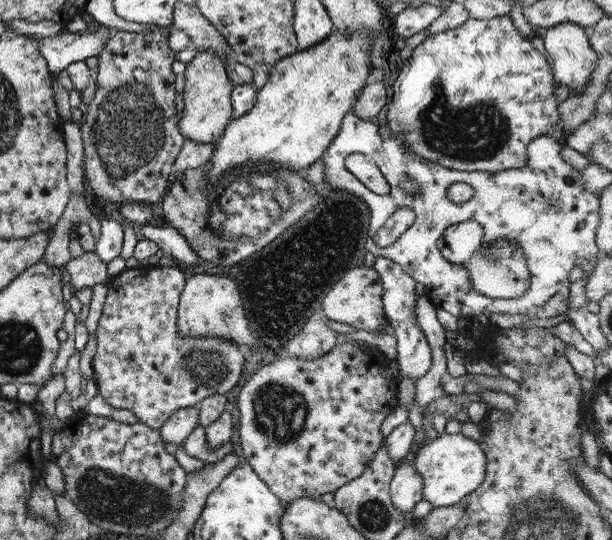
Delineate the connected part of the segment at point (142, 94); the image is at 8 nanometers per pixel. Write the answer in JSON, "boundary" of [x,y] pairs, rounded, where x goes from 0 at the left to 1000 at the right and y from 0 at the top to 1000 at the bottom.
{"boundary":[[[240,50],[232,59],[206,59],[186,54],[158,106],[157,169],[147,191],[131,207],[134,331],[144,339],[150,363],[170,376],[248,378],[266,367],[281,331],[281,300],[304,257],[289,237],[284,141],[278,130],[284,96],[271,80],[273,72],[275,63],[268,56]]]}

